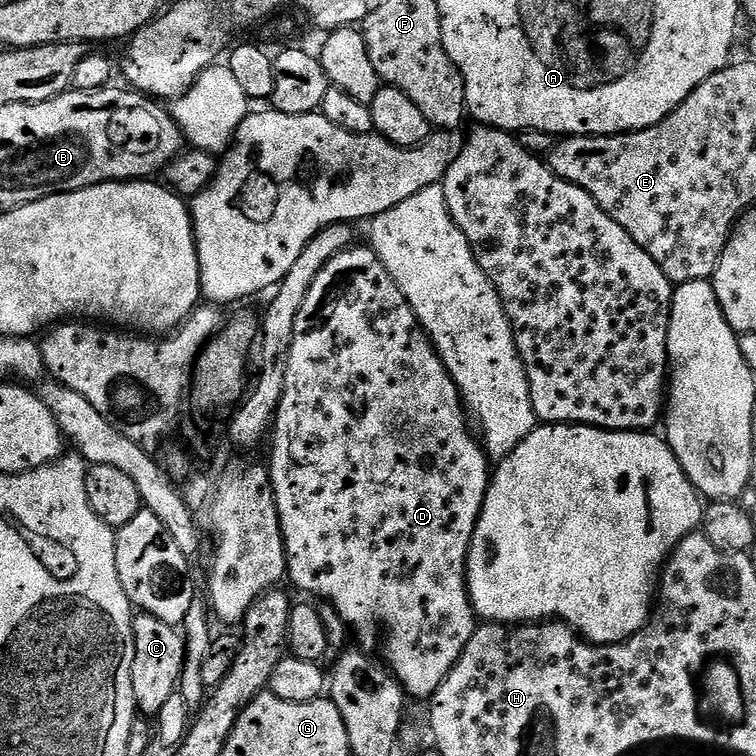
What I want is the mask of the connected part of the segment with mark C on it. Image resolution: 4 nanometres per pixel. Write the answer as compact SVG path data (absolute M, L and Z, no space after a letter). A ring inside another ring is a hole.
M140 612L132 617L134 630L134 666L130 666L130 682L134 682L134 698L137 709L145 717L155 718L162 705L180 687L180 675L184 669L186 645L184 633L177 625L162 622L150 614Z

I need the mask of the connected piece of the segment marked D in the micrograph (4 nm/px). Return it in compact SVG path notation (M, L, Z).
M353 246L330 258L322 274L314 278L310 294L306 294L306 302L302 302L302 310L298 310L284 379L284 397L276 411L274 431L270 436L270 475L284 535L284 549L288 555L287 579L292 579L302 591L317 596L312 597L317 601L332 604L349 629L355 635L357 632L362 639L372 640L380 631L384 631L384 663L396 675L396 680L411 699L413 696L416 700L428 702L438 686L442 686L458 658L462 658L462 650L466 650L478 627L478 617L468 593L468 551L488 493L490 457L474 432L472 437L468 429L470 416L464 406L464 397L460 395L460 387L446 370L402 290L398 290L394 278L390 278L371 247L363 247Z

